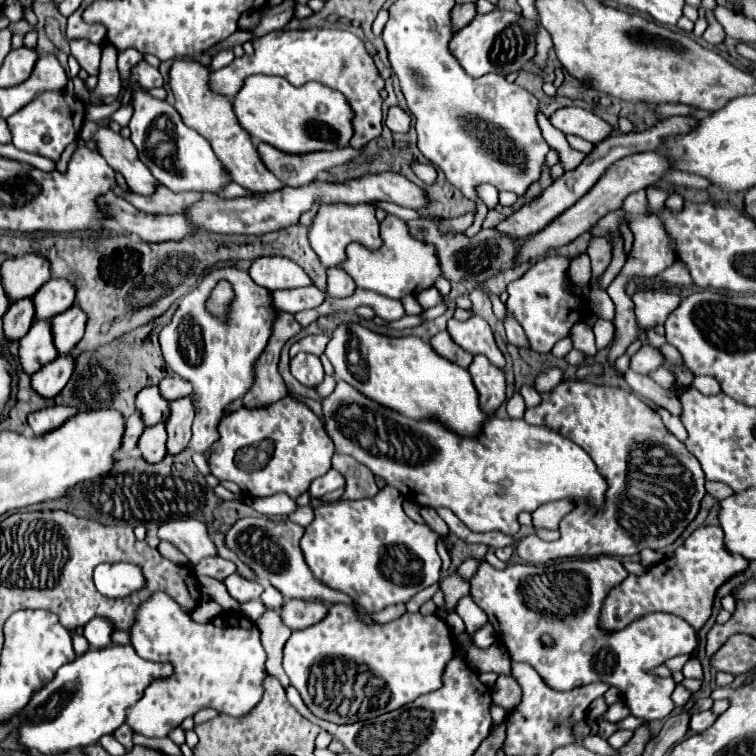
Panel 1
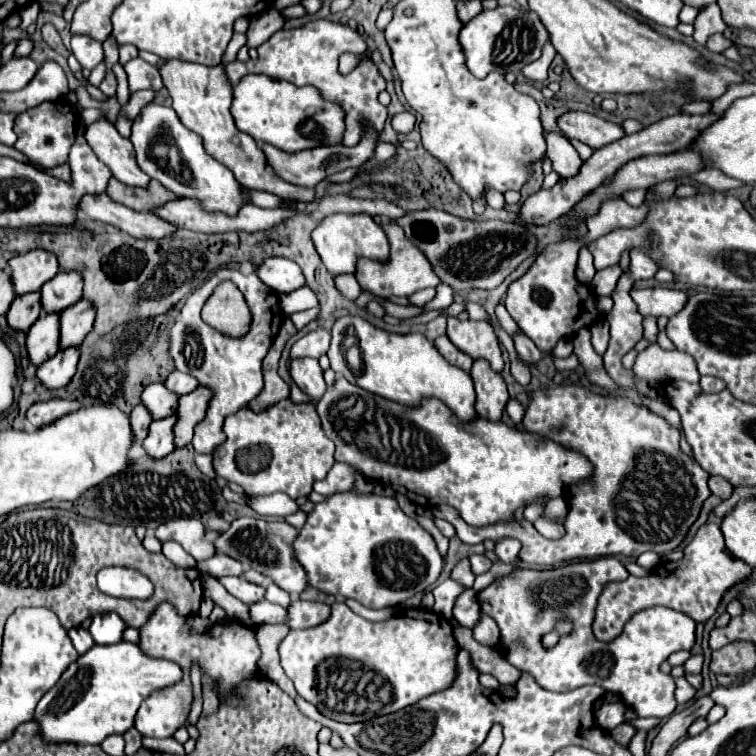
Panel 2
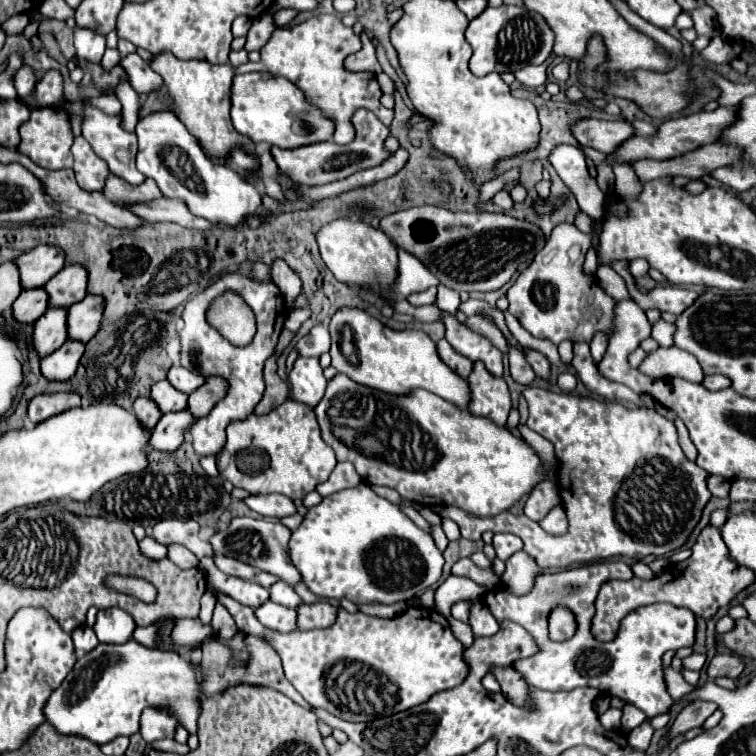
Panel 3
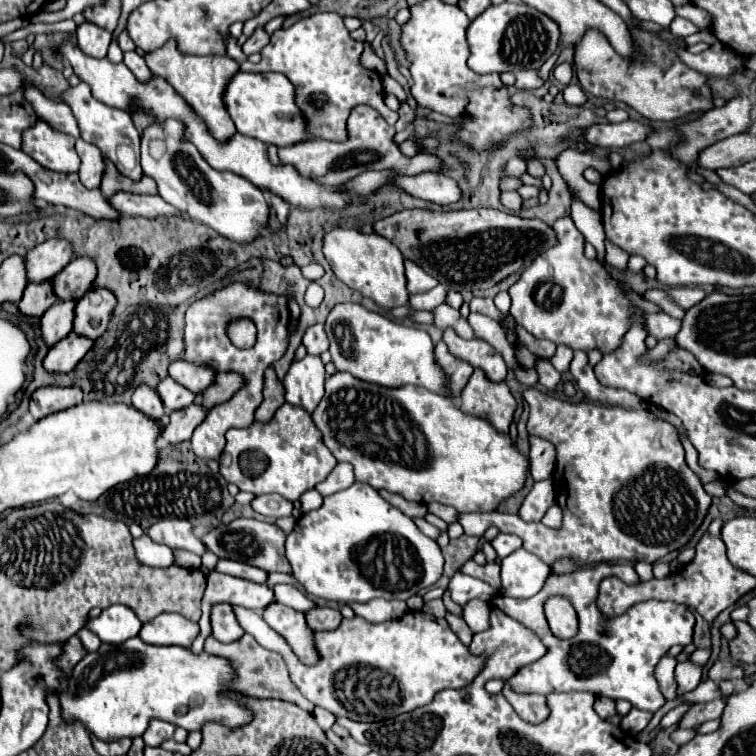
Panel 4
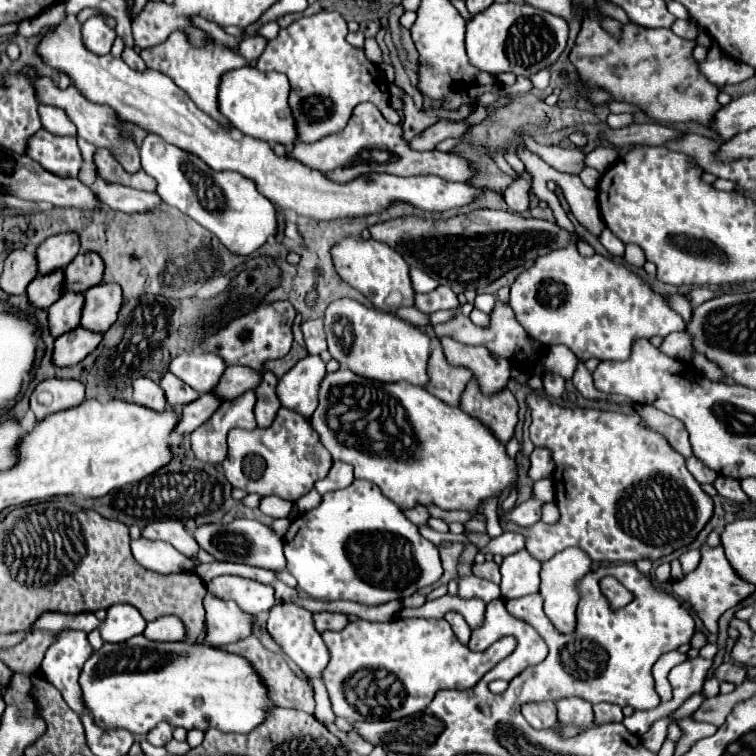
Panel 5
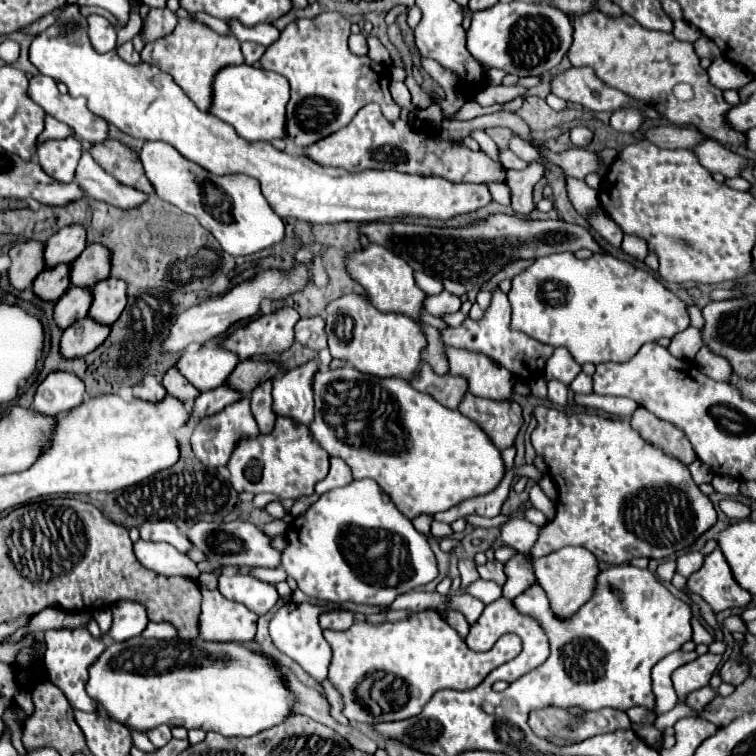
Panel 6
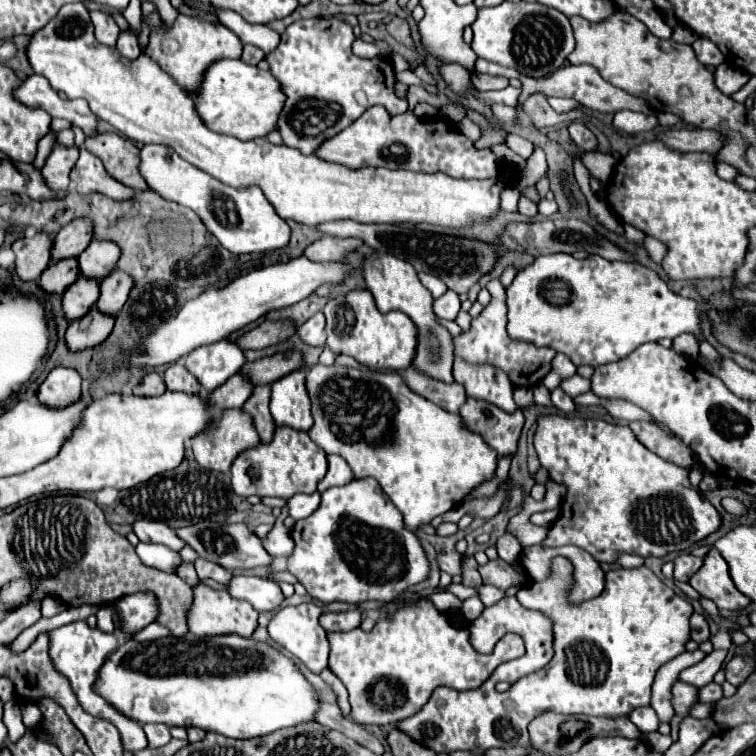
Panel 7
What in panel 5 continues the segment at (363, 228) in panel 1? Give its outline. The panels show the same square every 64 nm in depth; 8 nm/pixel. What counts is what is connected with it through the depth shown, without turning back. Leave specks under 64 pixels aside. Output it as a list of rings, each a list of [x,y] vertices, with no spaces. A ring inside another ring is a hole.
[[[344,236],[340,242],[332,246],[330,256],[340,278],[348,282],[352,288],[360,290],[378,310],[396,312],[400,306],[412,306],[414,290],[408,276],[408,264],[388,244],[378,242],[374,238],[364,240],[356,236]]]

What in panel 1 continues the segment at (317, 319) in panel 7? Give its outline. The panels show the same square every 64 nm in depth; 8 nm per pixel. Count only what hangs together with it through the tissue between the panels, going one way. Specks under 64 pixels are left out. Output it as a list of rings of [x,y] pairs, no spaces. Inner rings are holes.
[[[316,334],[316,336],[306,336],[302,340],[298,340],[289,350],[290,358],[294,358],[298,352],[312,352],[316,356],[322,356],[328,344],[328,336],[326,334]]]

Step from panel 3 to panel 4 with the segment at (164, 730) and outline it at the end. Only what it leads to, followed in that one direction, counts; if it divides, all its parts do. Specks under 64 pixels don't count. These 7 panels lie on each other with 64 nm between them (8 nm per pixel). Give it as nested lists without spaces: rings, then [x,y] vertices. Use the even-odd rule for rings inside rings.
[[[150,720],[148,724],[148,730],[142,734],[146,746],[160,746],[162,740],[168,740],[172,738],[176,726],[170,724],[170,722],[164,722],[164,720]]]

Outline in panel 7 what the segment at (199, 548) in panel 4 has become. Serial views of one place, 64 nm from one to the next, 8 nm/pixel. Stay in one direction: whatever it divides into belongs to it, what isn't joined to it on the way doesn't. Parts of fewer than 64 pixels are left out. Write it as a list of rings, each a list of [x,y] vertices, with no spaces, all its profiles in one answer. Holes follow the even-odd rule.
[[[138,520],[134,524],[134,532],[140,538],[140,542],[156,542],[156,544],[164,544],[172,550],[182,550],[186,544],[182,538],[178,538],[176,530],[170,528],[164,522],[156,522],[156,520]]]

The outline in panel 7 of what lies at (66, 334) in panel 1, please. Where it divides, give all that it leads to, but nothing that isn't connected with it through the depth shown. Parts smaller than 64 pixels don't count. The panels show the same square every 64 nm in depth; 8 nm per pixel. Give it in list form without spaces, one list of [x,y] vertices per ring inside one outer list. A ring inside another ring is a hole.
[[[112,272],[100,280],[100,296],[96,308],[106,316],[116,316],[128,300],[132,288],[132,278],[124,272]]]

